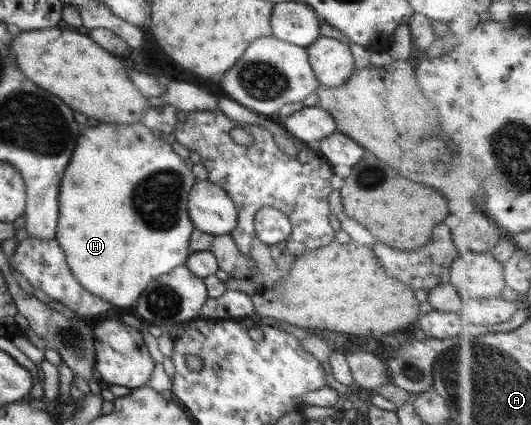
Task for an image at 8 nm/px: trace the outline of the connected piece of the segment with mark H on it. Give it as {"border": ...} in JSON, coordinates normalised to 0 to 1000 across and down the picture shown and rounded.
{"border":[[[190,287],[183,299],[154,304],[145,332],[149,336],[145,336],[145,346],[141,346],[141,355],[132,369],[111,433],[109,513],[102,544],[105,572],[119,586],[122,616],[134,645],[141,649],[149,671],[162,687],[203,708],[217,722],[243,722],[243,718],[254,718],[262,689],[273,680],[273,673],[286,656],[296,649],[307,649],[322,640],[330,628],[347,626],[350,619],[356,555],[365,541],[354,508],[352,471],[356,452],[371,421],[363,414],[358,395],[348,391],[345,374],[322,353],[320,336],[309,334],[301,320],[277,304],[277,299],[269,299],[264,287],[232,296]]]}

